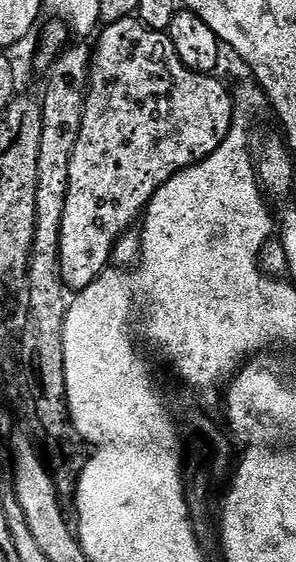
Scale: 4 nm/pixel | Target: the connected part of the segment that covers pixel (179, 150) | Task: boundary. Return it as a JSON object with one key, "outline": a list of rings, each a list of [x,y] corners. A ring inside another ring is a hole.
{"outline":[[[136,16],[126,20],[107,23],[99,31],[100,39],[94,42],[92,56],[92,74],[88,77],[88,95],[86,96],[86,108],[82,116],[82,128],[78,132],[78,140],[74,144],[74,156],[70,156],[70,180],[68,181],[68,195],[66,196],[66,210],[62,212],[62,232],[60,233],[60,279],[69,291],[79,292],[85,290],[99,274],[109,269],[112,259],[112,250],[116,240],[124,233],[131,231],[132,221],[143,215],[148,201],[180,170],[185,170],[193,162],[200,162],[203,158],[209,158],[220,147],[220,142],[226,140],[226,136],[232,127],[232,111],[234,109],[234,94],[227,90],[218,77],[212,74],[202,74],[191,70],[182,62],[178,52],[171,42],[171,37],[165,31],[154,31],[147,27]]]}

